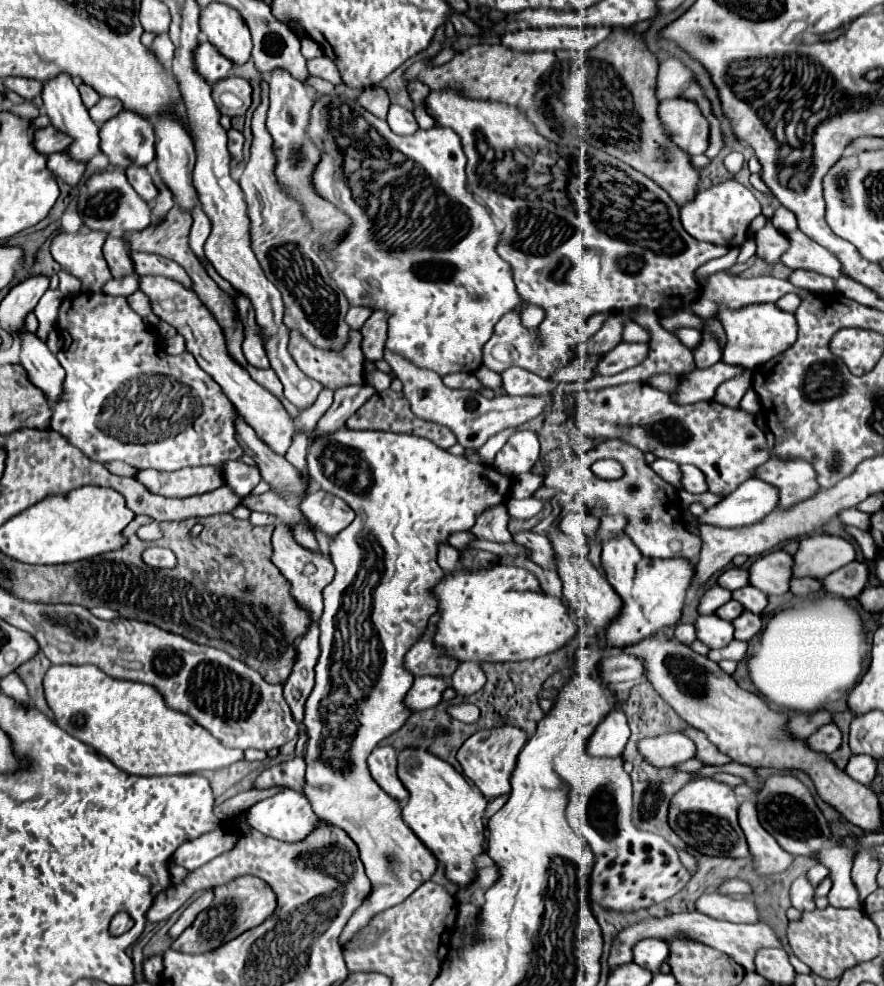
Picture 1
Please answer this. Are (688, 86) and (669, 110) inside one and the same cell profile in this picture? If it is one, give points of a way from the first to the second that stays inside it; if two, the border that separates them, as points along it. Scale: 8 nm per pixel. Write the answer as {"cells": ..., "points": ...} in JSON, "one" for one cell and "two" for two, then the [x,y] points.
{"cells":"two","points":[[659,102],[676,97],[695,101],[709,121],[710,138]]}

